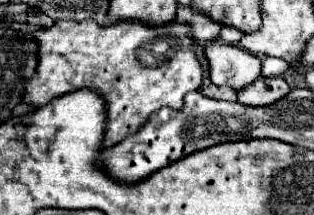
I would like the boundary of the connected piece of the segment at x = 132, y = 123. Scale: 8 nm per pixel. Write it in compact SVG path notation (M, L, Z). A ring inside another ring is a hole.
M58 20L52 28L34 32L34 38L40 42L40 60L36 76L26 84L24 100L38 108L60 94L78 88L96 88L108 102L108 124L104 134L104 146L108 148L140 130L140 126L148 122L150 114L160 108L184 106L184 96L202 86L202 64L196 56L198 44L190 34L192 26L178 20L162 26L148 26L140 20L120 20L112 26L100 26L92 20ZM144 40L154 40L150 44L152 56L156 56L156 60L150 62L154 66L142 64L140 46ZM162 40L166 42L162 46L170 48L164 54L158 54L158 48L154 46Z

